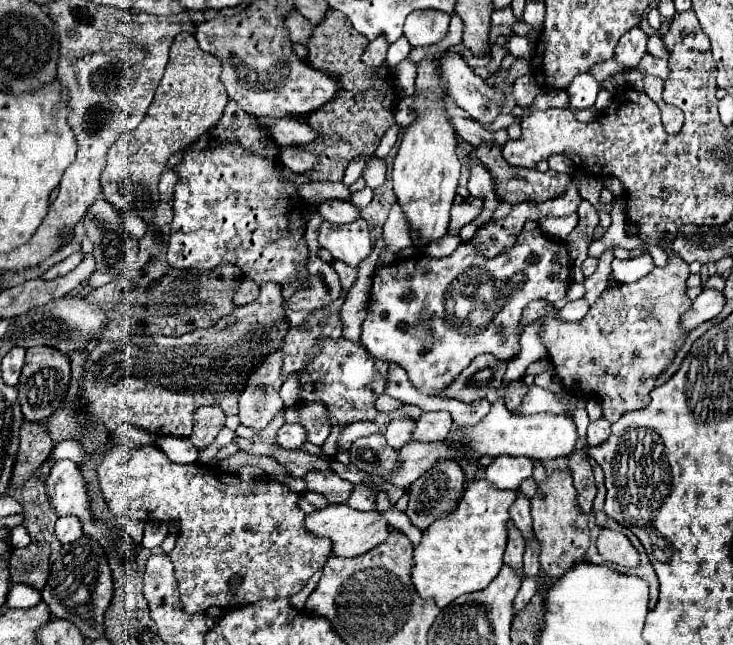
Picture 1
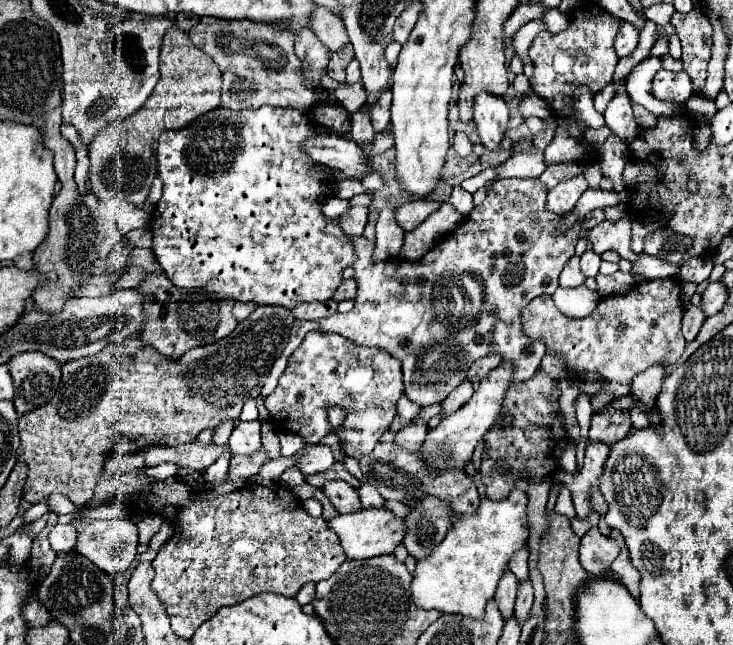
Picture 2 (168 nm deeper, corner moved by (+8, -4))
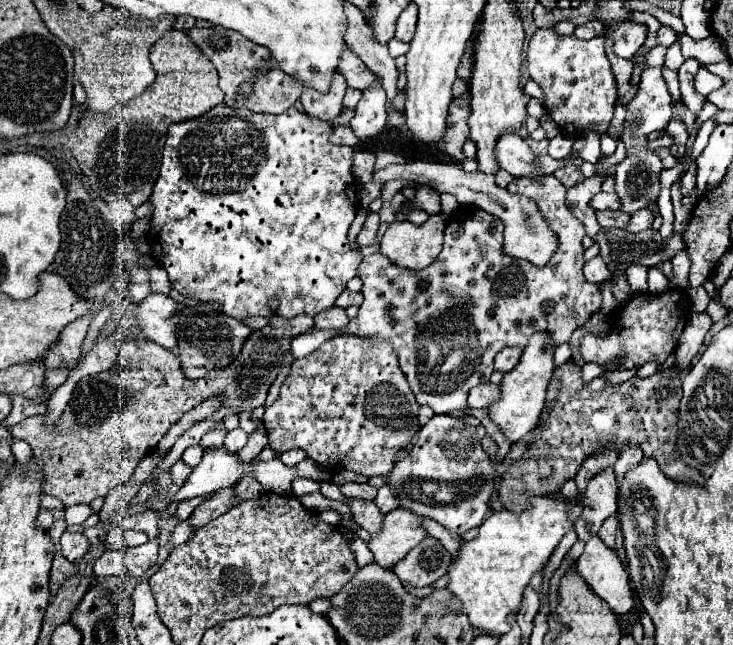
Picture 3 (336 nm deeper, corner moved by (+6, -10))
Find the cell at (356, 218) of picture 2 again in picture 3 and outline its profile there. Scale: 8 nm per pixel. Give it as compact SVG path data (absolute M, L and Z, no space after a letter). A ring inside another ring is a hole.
M369 213L367 221L365 221L363 229L361 229L361 233L357 235L357 243L361 247L375 245L377 243L377 231L379 231L379 215L377 213Z

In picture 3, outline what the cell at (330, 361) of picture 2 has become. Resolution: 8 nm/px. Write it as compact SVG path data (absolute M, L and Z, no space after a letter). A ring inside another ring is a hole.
M341 333L325 341L313 355L305 355L305 359L295 359L291 363L277 401L265 407L263 425L269 435L269 447L275 453L299 447L325 471L349 469L365 477L375 477L387 475L397 463L399 451L411 445L413 435L419 431L417 415L419 405L399 367L393 345Z

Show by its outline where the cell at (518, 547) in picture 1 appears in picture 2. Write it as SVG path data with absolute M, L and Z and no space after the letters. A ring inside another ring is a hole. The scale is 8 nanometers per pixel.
M507 569L497 585L495 591L495 601L499 605L499 611L503 617L507 617L507 613L513 613L513 605L515 605L515 593L517 593L517 577Z

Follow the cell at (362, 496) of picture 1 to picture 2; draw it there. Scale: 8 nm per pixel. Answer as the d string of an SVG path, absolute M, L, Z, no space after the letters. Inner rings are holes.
M363 483L359 489L359 499L363 509L371 509L371 507L381 507L383 505L383 497L377 493L377 489L369 483Z

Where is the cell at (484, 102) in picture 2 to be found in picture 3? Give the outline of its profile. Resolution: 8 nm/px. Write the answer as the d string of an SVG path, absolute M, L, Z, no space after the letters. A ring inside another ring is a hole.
M503 135L497 141L495 155L499 161L499 167L509 171L513 177L525 177L525 179L541 179L543 173L535 169L537 157L529 149L527 141L519 135Z

